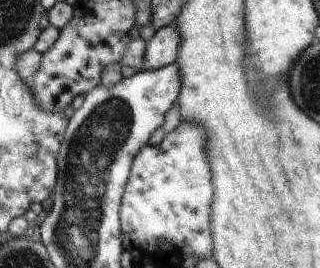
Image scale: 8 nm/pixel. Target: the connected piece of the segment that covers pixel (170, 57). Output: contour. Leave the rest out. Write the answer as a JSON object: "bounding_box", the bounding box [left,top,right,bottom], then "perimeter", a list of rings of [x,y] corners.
{"bounding_box":[144,23,181,69],"perimeter":[[[176,23],[162,26],[146,43],[144,68],[153,69],[175,63],[180,54],[181,37]]]}

